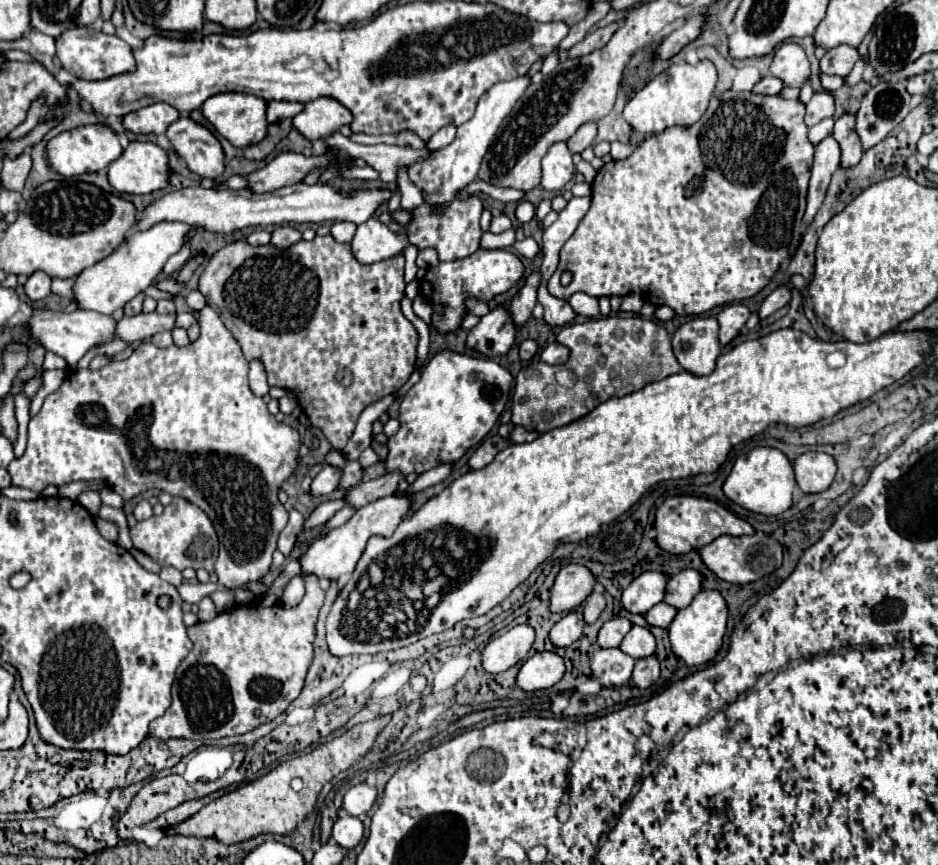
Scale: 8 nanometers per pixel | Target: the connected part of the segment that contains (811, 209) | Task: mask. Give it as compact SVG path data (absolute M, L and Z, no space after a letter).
M829 135L815 147L815 159L813 159L809 191L807 191L807 209L803 215L805 225L809 225L815 213L819 211L827 193L827 187L829 187L831 175L837 171L837 167L839 167L839 145Z

